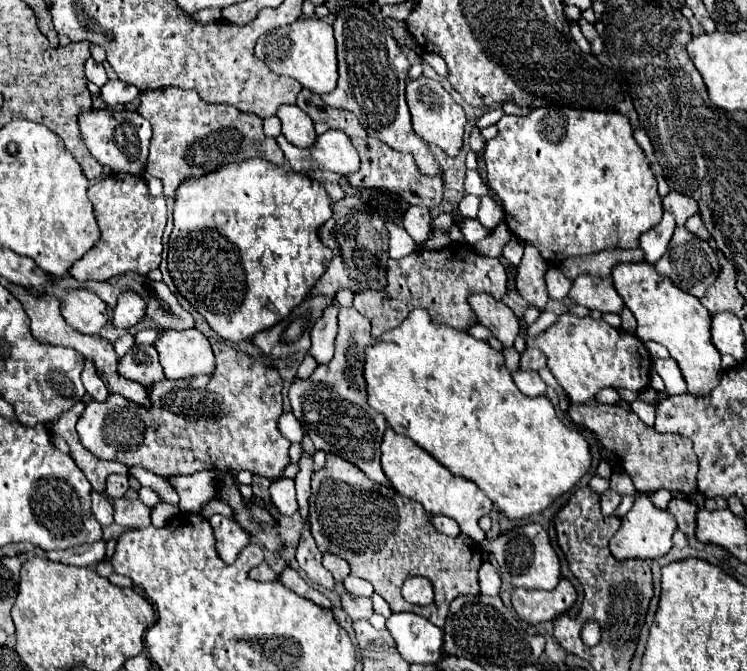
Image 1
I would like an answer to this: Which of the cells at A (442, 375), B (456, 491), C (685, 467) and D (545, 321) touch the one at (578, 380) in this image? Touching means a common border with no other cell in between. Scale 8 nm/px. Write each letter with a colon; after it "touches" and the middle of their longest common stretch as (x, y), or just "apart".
A: apart
B: apart
C: touches (582, 402)
D: touches (544, 330)

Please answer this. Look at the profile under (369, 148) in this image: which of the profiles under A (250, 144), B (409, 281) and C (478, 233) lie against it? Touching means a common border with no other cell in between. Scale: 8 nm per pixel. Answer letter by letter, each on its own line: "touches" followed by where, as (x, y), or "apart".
A: apart
B: apart
C: apart

